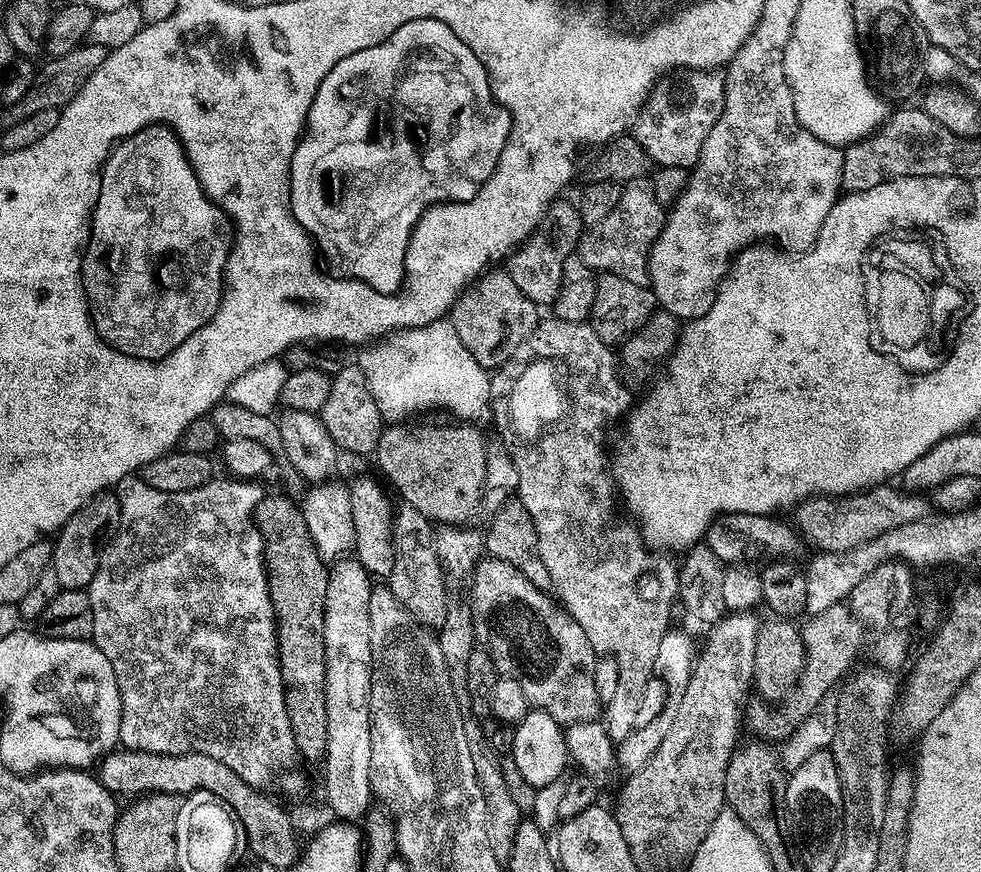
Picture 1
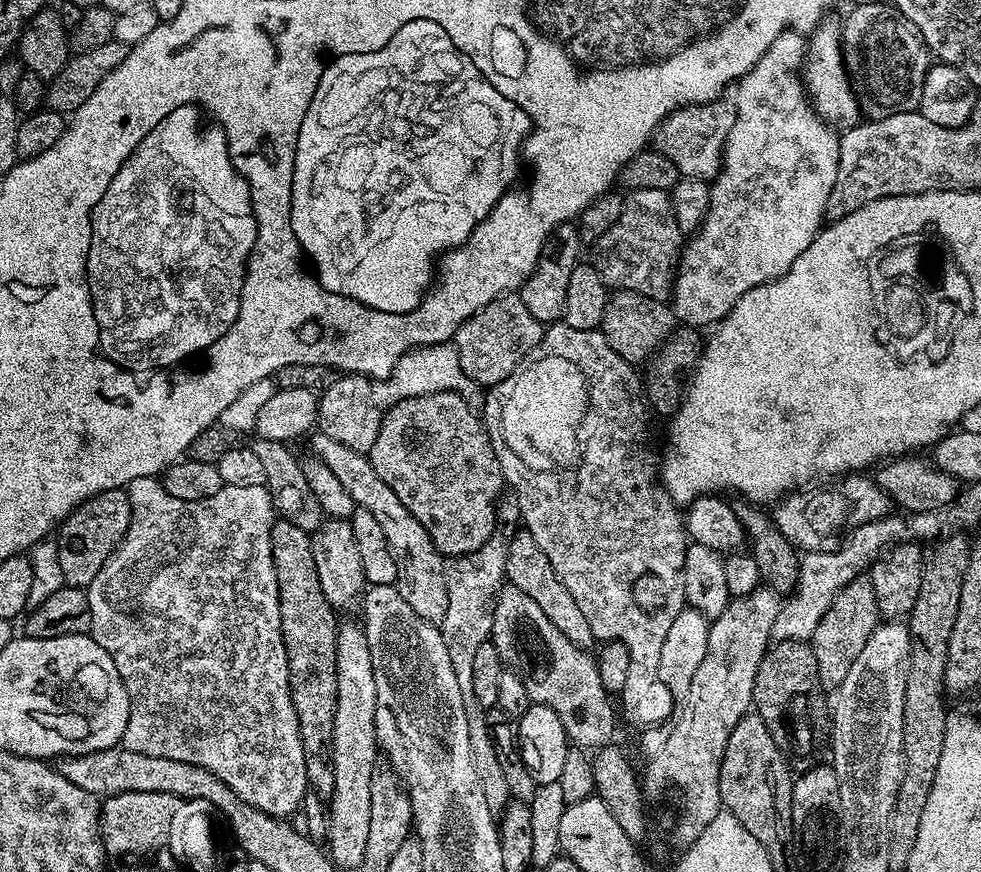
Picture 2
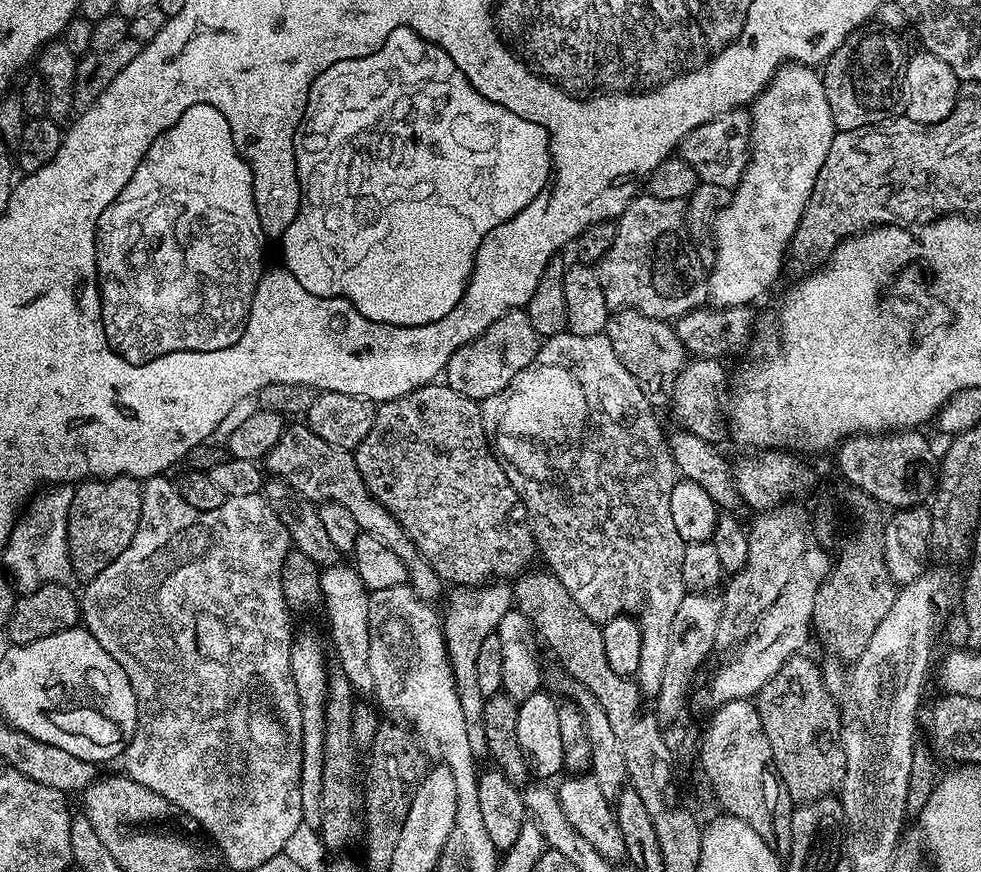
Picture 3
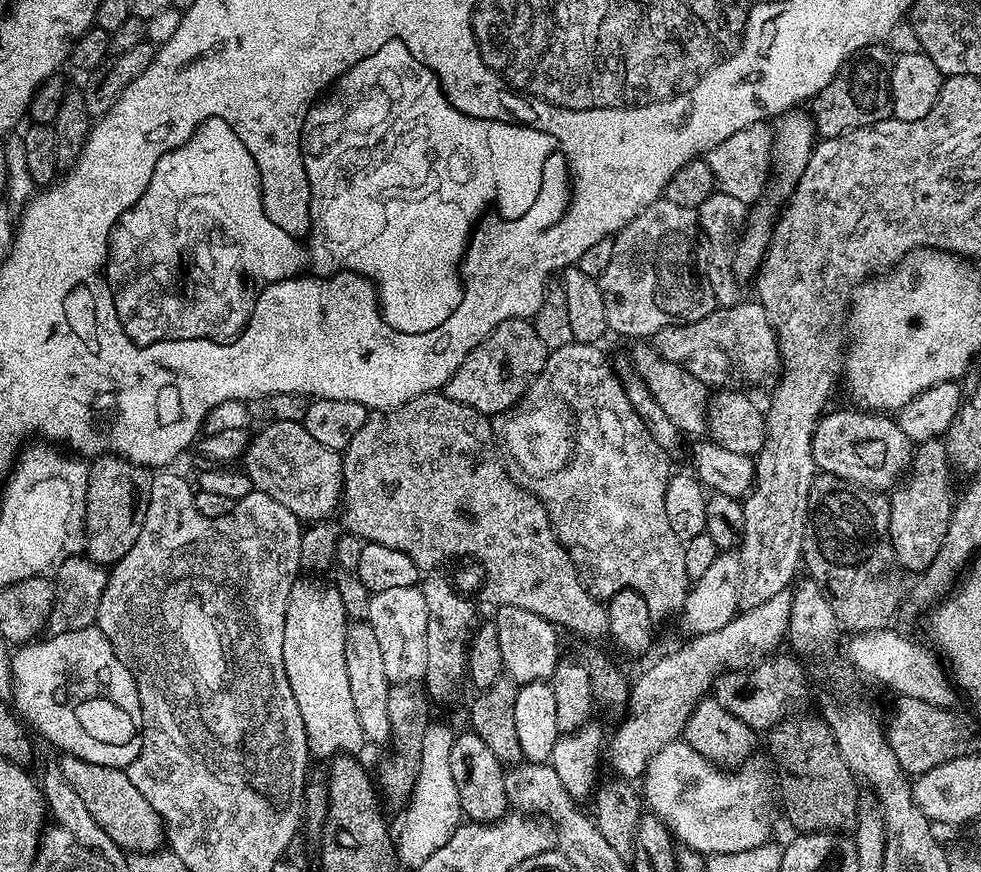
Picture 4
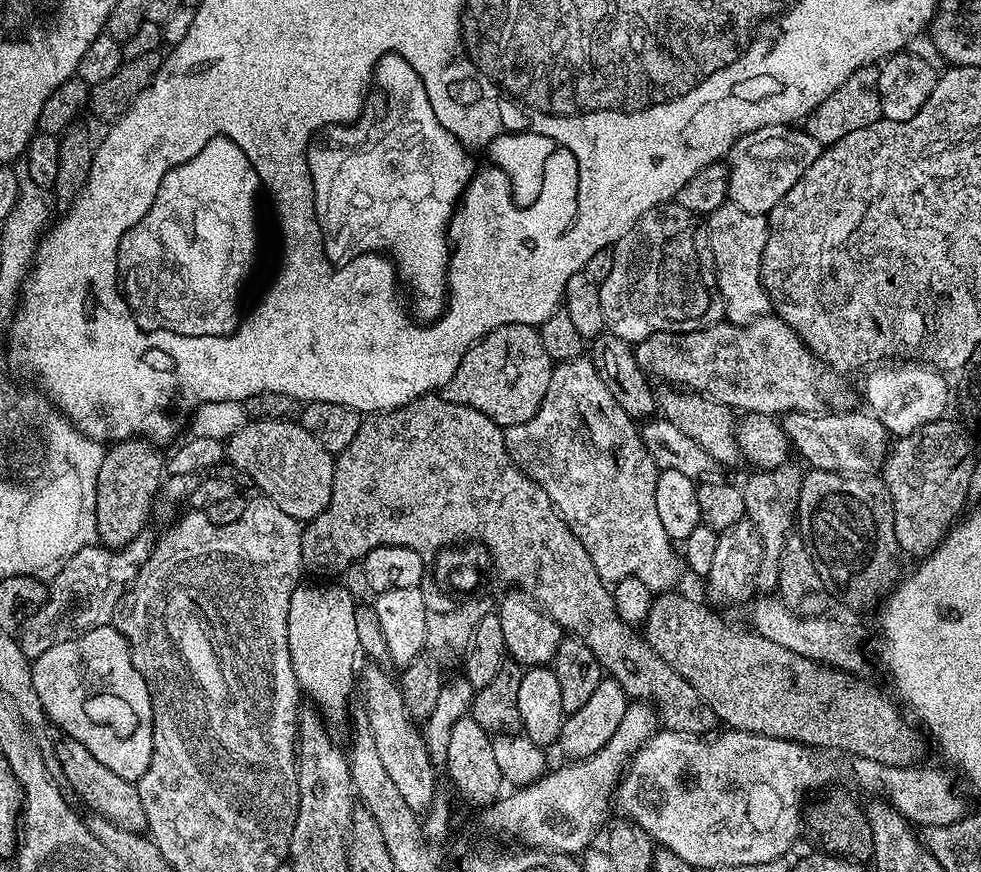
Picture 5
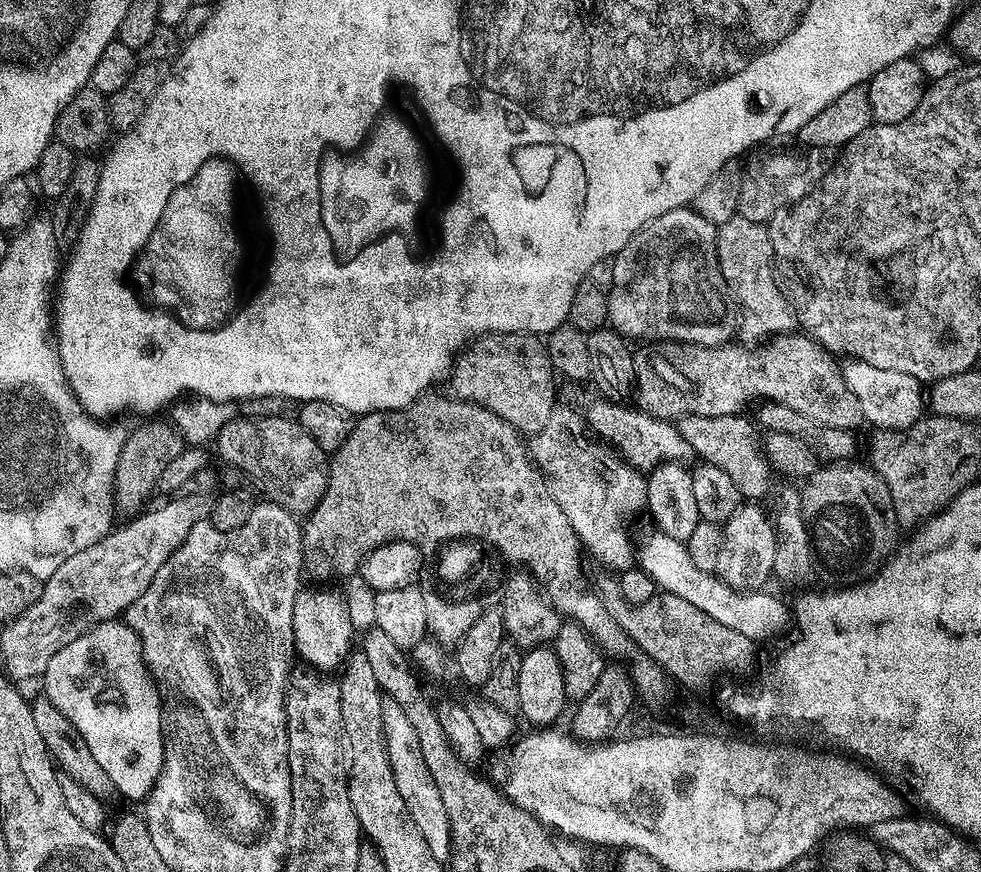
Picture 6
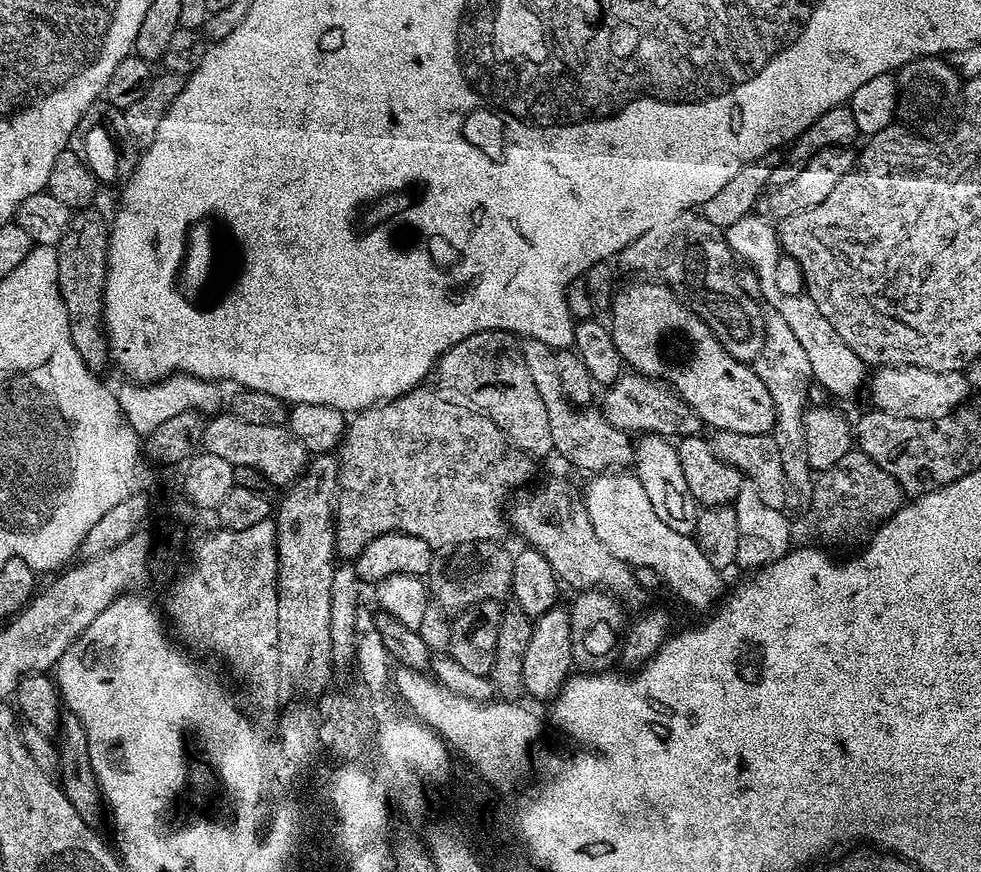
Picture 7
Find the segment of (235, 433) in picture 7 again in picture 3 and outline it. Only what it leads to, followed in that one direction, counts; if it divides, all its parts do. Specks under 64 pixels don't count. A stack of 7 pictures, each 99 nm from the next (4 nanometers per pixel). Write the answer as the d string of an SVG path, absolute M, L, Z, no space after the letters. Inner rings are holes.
M292 422L284 429L284 433L274 442L274 446L268 451L266 468L273 477L279 478L292 489L297 497L308 502L331 502L346 506L350 510L354 522L358 522L361 532L370 534L382 542L382 546L390 546L408 571L408 587L418 594L420 600L436 602L440 596L442 581L439 574L422 558L422 554L414 546L414 542L402 530L402 526L386 510L386 506L379 504L370 494L370 490L362 482L362 474L356 465L356 457L349 449L330 446L318 434L308 429L307 423ZM300 423L300 424L296 424ZM268 464L268 468L267 468Z

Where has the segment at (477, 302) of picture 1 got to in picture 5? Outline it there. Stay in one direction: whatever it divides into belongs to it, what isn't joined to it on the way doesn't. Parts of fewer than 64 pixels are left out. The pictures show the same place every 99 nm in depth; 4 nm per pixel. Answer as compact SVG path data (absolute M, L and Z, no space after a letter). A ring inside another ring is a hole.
M504 324L482 337L464 355L458 370L454 370L454 378L450 378L446 389L446 398L455 404L470 406L489 416L495 424L509 428L534 418L538 406L542 406L542 398L546 396L546 386L550 386L553 367L554 362L546 354L546 346L542 346L540 333L533 325Z

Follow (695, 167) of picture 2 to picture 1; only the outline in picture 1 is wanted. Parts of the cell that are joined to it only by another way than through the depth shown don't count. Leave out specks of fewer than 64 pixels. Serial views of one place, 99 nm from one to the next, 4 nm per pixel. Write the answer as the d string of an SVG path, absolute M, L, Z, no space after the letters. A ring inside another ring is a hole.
M681 68L671 74L665 74L656 81L650 94L640 107L634 121L636 141L646 150L649 161L662 168L683 168L691 170L700 160L702 146L718 118L724 105L724 72L707 68Z

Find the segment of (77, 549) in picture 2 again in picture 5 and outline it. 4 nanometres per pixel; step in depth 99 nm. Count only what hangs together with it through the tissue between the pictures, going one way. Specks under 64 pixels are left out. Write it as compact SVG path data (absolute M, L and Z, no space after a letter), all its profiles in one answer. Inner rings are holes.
M143 438L115 441L105 451L102 467L98 470L98 490L96 491L96 517L98 526L96 535L99 543L113 550L124 548L135 536L141 535L148 524L148 515L152 512L152 503L162 488L162 477L166 472L165 453L155 452L153 445Z

